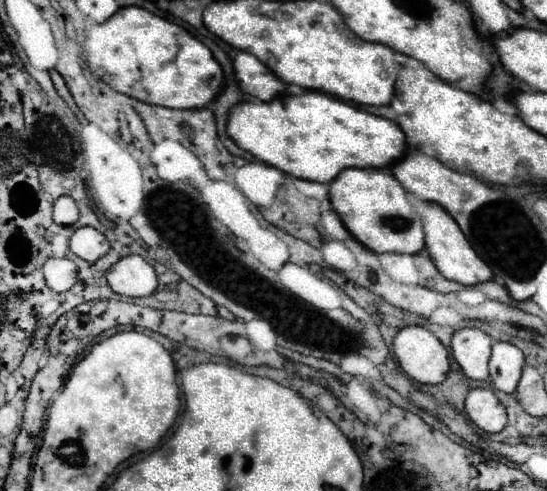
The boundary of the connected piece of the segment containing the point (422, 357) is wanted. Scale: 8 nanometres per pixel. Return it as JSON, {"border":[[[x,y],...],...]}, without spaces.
{"border":[[[403,327],[393,339],[394,355],[409,378],[437,385],[449,371],[449,353],[425,327]]]}

